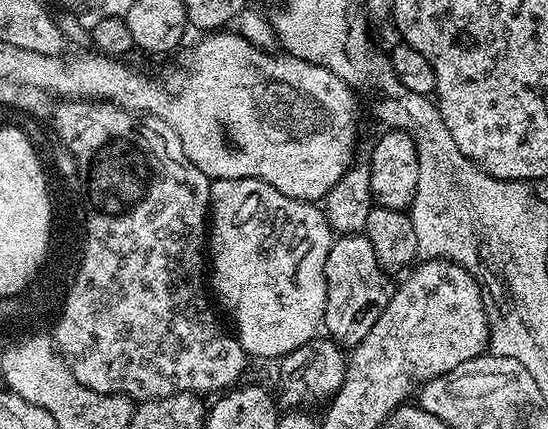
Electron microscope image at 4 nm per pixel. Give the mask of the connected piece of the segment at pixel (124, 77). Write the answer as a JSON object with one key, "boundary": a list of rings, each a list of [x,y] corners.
{"boundary":[[[212,31],[197,43],[193,49],[185,48],[184,66],[181,69],[172,69],[165,75],[164,81],[159,81],[156,77],[147,77],[144,73],[135,73],[132,69],[127,69],[123,65],[123,60],[113,59],[109,56],[103,56],[99,52],[84,53],[81,57],[68,58],[68,55],[57,55],[55,53],[32,53],[32,74],[31,80],[35,82],[36,88],[45,95],[53,95],[57,93],[57,98],[71,99],[73,101],[82,101],[85,99],[95,99],[98,101],[106,101],[114,105],[120,106],[134,113],[148,114],[153,117],[160,117],[172,128],[178,135],[178,139],[182,139],[182,151],[186,151],[186,159],[190,159],[190,163],[194,163],[209,179],[221,181],[222,179],[242,179],[243,177],[256,177],[260,181],[264,181],[270,187],[274,187],[278,191],[282,191],[282,195],[293,197],[299,201],[309,203],[319,202],[330,191],[330,187],[334,187],[334,183],[338,183],[338,179],[342,179],[344,172],[354,164],[352,152],[356,149],[356,124],[359,123],[360,117],[356,114],[356,97],[353,86],[347,85],[342,79],[338,79],[338,75],[330,72],[325,65],[315,65],[310,61],[303,61],[298,57],[285,55],[280,53],[268,53],[267,48],[255,45],[253,41],[248,41],[241,37],[239,32],[232,31]]]}

